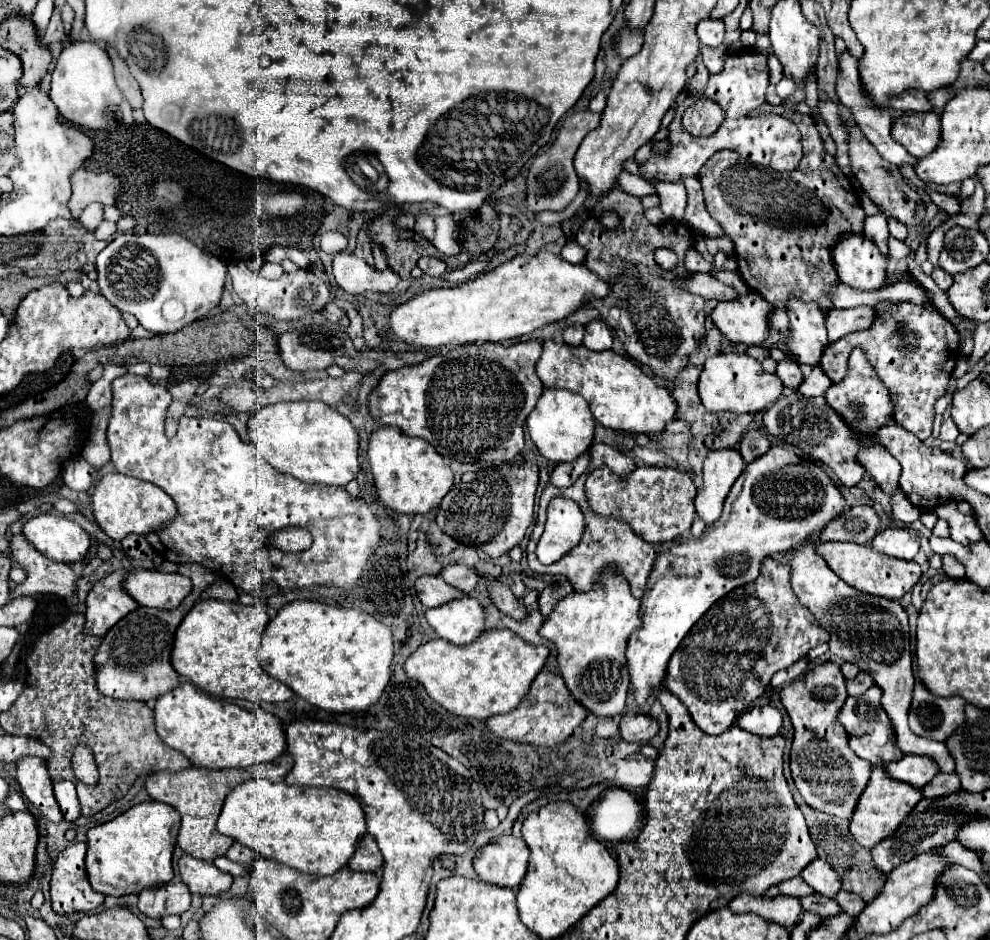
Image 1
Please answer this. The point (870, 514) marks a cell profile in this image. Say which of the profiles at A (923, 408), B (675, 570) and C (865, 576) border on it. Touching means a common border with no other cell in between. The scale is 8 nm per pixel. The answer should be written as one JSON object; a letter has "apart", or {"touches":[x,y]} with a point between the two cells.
{"A":"apart","B":{"touches":[832,521]},"C":{"touches":[844,541]}}

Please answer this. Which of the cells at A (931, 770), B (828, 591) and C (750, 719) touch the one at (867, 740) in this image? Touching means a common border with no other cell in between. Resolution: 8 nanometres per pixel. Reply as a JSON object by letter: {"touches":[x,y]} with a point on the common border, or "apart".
{"A":{"touches":[893,761]},"B":{"touches":[892,730]},"C":"apart"}

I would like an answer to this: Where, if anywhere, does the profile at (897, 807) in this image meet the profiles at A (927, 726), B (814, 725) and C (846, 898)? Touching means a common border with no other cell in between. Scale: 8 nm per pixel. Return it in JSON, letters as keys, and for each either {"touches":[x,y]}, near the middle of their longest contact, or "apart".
{"A":"apart","B":{"touches":[861,792]},"C":"apart"}

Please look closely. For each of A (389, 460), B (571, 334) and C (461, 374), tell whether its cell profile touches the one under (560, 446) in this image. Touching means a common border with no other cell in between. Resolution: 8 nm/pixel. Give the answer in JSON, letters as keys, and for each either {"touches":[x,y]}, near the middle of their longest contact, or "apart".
{"A":"apart","B":"apart","C":{"touches":[532,408]}}

